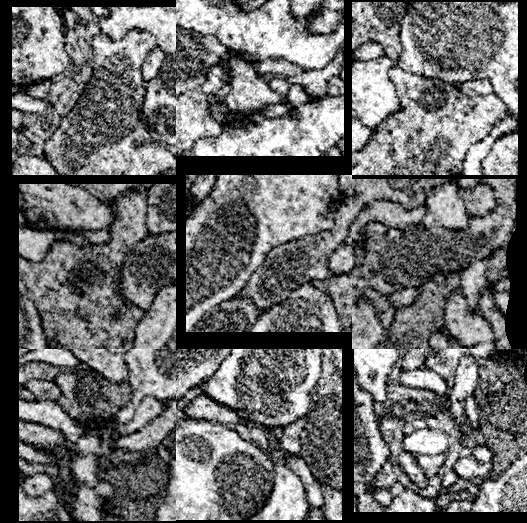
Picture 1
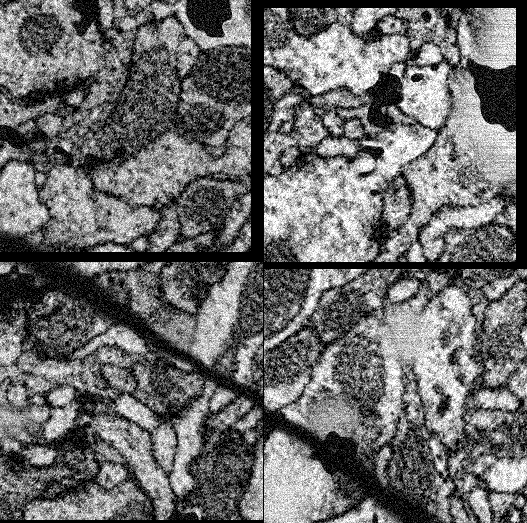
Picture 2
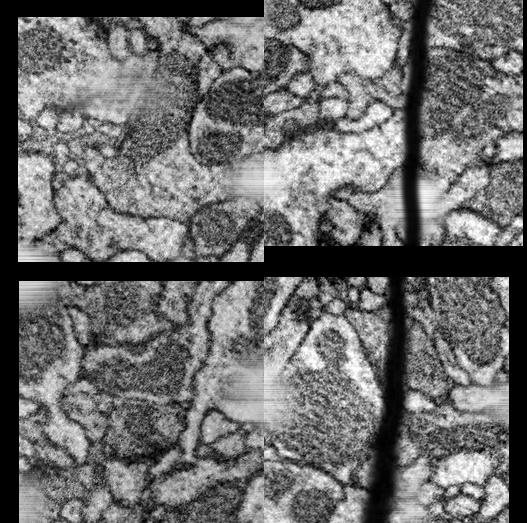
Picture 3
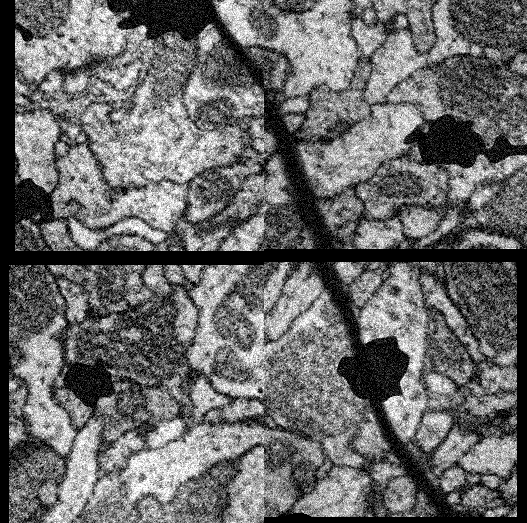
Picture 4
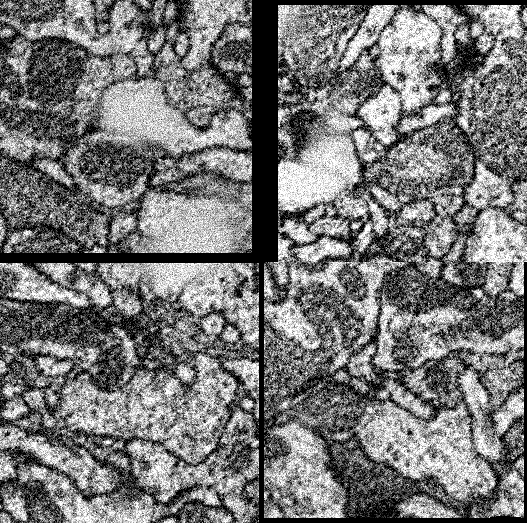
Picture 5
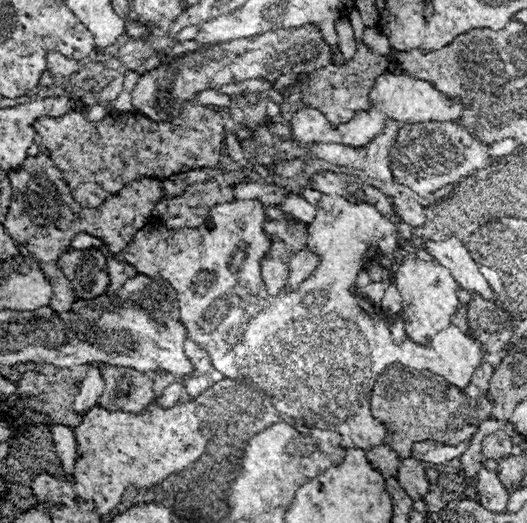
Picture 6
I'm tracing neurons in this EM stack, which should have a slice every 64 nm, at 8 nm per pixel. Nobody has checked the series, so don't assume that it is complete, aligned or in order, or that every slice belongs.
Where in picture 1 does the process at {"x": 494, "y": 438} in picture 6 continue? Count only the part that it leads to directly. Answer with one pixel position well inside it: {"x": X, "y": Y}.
{"x": 430, "y": 465}

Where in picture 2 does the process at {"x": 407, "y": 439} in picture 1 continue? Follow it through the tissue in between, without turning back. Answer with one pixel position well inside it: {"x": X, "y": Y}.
{"x": 510, "y": 477}

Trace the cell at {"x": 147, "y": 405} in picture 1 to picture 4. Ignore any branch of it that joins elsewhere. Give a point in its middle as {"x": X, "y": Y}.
{"x": 205, "y": 399}

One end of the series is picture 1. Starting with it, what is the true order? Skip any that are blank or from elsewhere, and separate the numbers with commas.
1, 2, 3, 4, 5, 6

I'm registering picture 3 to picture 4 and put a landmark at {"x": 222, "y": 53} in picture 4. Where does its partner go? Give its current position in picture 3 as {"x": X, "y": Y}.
{"x": 225, "y": 89}

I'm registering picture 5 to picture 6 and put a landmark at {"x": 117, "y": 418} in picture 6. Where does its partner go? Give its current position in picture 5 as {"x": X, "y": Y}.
{"x": 444, "y": 407}

